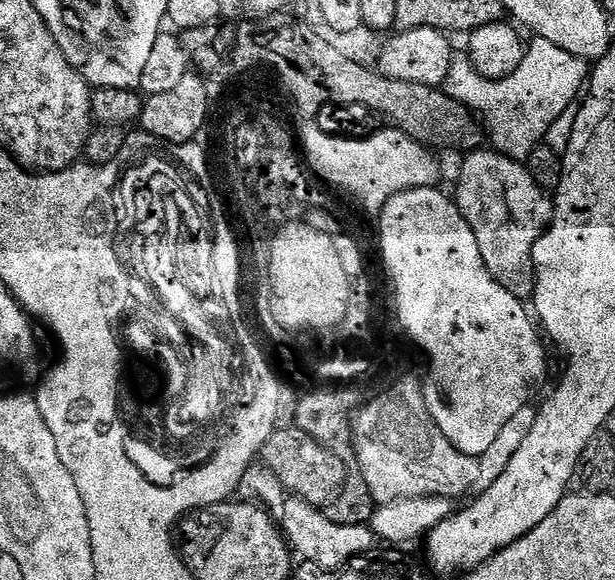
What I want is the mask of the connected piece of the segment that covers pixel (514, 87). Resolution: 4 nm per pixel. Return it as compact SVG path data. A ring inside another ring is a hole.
M540 38L528 41L523 62L507 78L489 80L469 60L468 55L454 55L443 91L458 100L483 121L488 143L512 160L524 161L544 141L551 122L582 95L587 84L587 64L575 54L567 54L555 42Z

